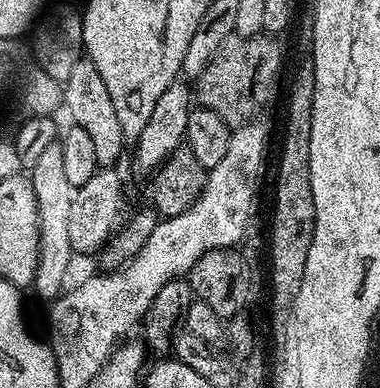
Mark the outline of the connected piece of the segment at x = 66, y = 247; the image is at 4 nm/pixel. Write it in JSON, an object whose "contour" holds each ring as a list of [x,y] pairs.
{"contour":[[[60,142],[47,146],[36,164],[28,169],[28,175],[32,190],[36,190],[36,206],[40,214],[40,254],[32,288],[38,291],[46,302],[50,302],[63,291],[67,283],[65,280],[66,271],[70,268],[70,256],[75,255],[74,245],[68,238],[68,217],[72,211],[76,190],[66,177],[64,146]]]}

